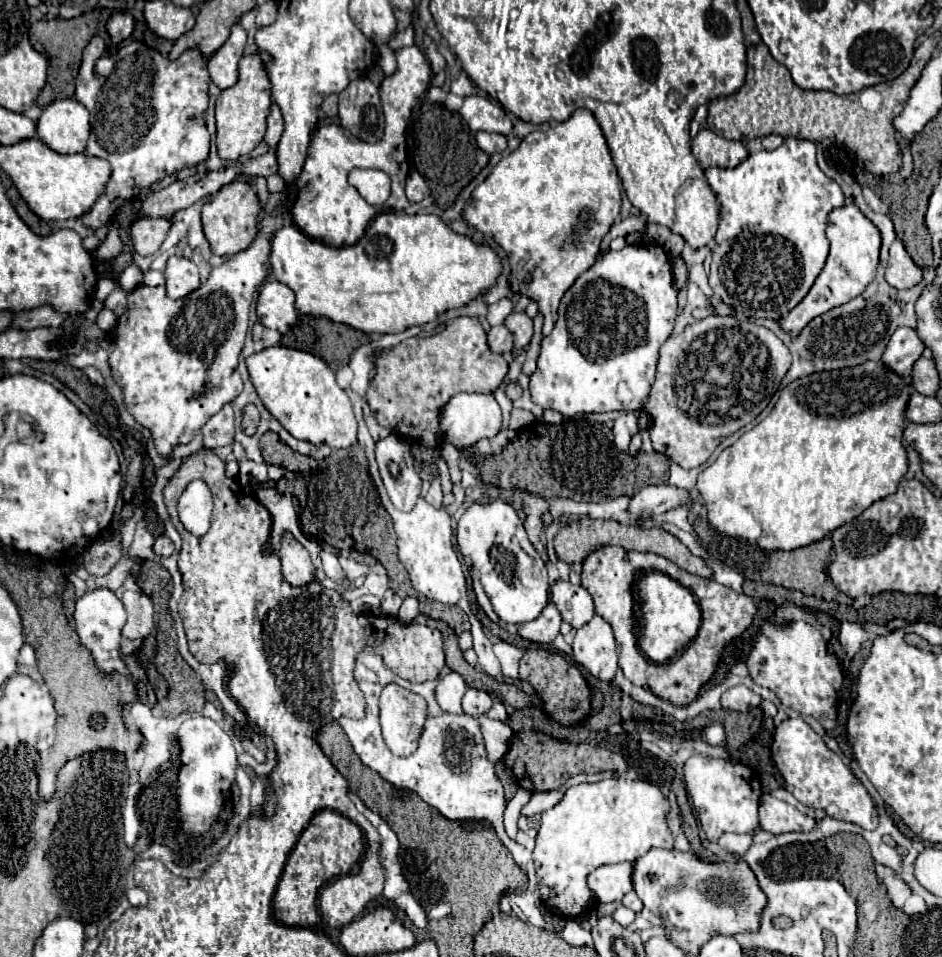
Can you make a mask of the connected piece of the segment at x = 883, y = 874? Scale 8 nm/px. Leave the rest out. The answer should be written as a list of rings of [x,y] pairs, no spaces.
[[[875,862],[875,870],[876,874],[880,876],[880,880],[886,884],[888,896],[890,896],[892,904],[894,904],[896,908],[902,908],[904,902],[906,902],[906,898],[912,894],[910,888],[908,888],[908,886],[894,874],[894,871],[886,865]]]

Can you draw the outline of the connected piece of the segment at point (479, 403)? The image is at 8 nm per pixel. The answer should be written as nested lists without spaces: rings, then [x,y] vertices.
[[[466,392],[456,394],[442,408],[440,416],[440,428],[446,430],[444,436],[450,438],[450,444],[454,444],[458,450],[470,448],[484,438],[494,438],[500,432],[500,426],[502,426],[502,414],[492,394],[466,394]]]

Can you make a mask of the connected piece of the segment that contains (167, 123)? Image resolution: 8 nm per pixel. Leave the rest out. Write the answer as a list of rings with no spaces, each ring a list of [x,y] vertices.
[[[100,36],[90,40],[90,44],[84,48],[80,72],[76,76],[76,100],[90,110],[92,132],[86,154],[108,160],[112,174],[102,196],[98,196],[90,212],[80,218],[84,226],[94,232],[100,230],[134,194],[138,196],[142,190],[148,190],[166,174],[182,168],[194,168],[208,158],[210,134],[204,122],[204,112],[208,108],[208,82],[210,76],[198,50],[186,50],[178,60],[170,62],[166,56],[144,46],[142,42],[132,42],[132,46],[124,46],[116,54],[110,54]]]

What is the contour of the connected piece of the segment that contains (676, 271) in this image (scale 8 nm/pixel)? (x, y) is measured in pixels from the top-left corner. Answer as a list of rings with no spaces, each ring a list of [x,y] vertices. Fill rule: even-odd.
[[[676,258],[676,260],[674,260],[674,264],[672,264],[672,274],[674,274],[674,284],[676,284],[676,288],[680,290],[680,288],[684,286],[684,282],[686,282],[686,274],[688,274],[688,268],[686,268],[686,264],[684,264],[682,258]]]

